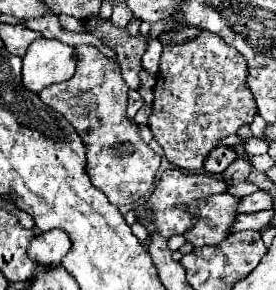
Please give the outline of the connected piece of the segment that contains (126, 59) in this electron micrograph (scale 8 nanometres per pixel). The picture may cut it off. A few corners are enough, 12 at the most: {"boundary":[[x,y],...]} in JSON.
{"boundary":[[80,20],[86,32],[100,38],[122,68],[128,88],[140,88],[140,58],[148,40],[126,28]]}

